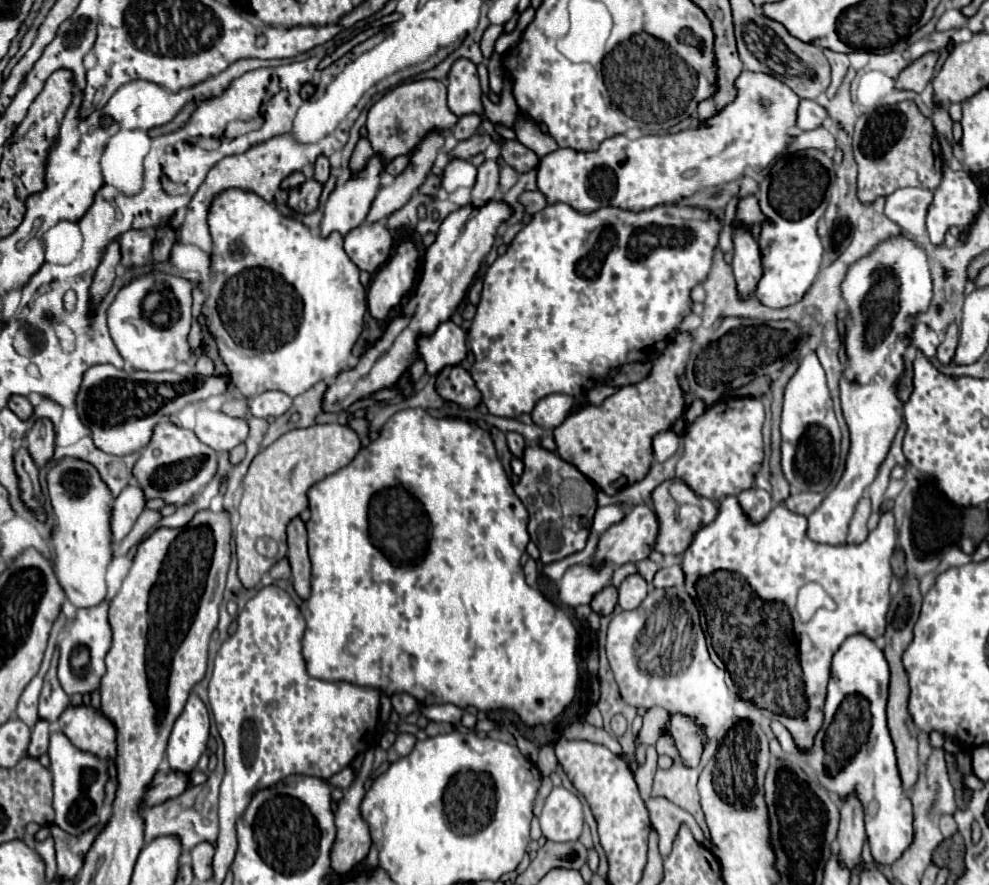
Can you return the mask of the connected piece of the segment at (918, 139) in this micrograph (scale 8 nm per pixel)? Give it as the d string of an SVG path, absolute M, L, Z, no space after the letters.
M911 101L861 115L855 123L853 153L859 167L857 199L861 203L873 203L877 197L887 197L901 187L923 187L933 191L941 183L943 157L933 123L923 117Z

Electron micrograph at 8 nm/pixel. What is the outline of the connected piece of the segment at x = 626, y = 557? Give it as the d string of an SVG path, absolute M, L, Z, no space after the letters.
M635 505L633 509L629 509L629 513L617 523L611 525L599 539L597 551L595 551L595 563L601 561L609 561L613 565L625 565L629 561L637 563L641 559L647 559L653 545L657 539L657 517L653 513L653 509L649 505Z

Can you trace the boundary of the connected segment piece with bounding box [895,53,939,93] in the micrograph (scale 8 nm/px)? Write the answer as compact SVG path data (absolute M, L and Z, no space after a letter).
M927 53L921 59L913 61L909 67L905 67L899 73L899 77L895 81L895 87L897 89L907 89L907 91L921 93L927 87L927 83L933 79L937 57L939 57L937 53Z

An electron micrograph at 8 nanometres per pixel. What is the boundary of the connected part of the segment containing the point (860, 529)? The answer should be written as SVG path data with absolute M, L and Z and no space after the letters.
M863 497L857 507L855 507L855 513L853 513L853 519L849 523L849 535L847 535L847 543L863 543L869 535L869 529L867 529L867 519L869 519L869 513L871 513L871 501L869 497Z

